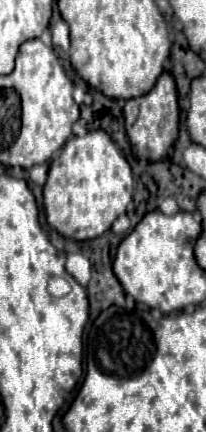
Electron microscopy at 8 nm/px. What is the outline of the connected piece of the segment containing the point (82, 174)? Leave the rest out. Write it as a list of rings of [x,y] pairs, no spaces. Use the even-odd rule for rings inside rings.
[[[89,131],[83,137],[71,137],[49,167],[49,177],[43,191],[46,219],[49,225],[63,237],[71,237],[75,241],[95,239],[105,231],[109,231],[113,221],[125,213],[127,205],[131,203],[133,185],[135,185],[133,173],[127,159],[123,157],[121,149],[111,141],[111,137],[105,131]]]

